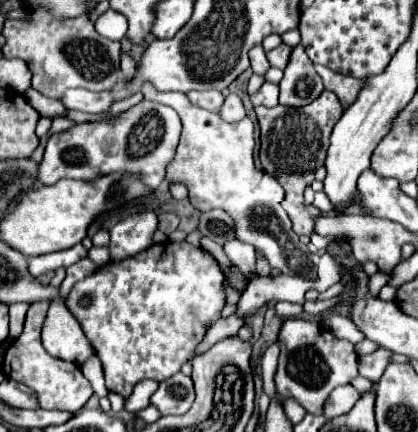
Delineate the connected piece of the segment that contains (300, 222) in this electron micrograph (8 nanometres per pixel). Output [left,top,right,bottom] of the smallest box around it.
[256,91,342,235]

